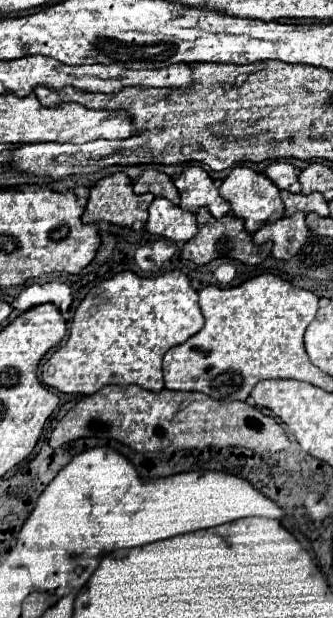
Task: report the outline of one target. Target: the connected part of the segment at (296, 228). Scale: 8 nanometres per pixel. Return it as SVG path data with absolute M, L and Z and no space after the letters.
M295 213L291 217L283 217L275 223L263 225L253 235L253 241L257 245L271 241L275 259L291 259L307 241L307 233L309 233L309 229L305 225L305 213Z

